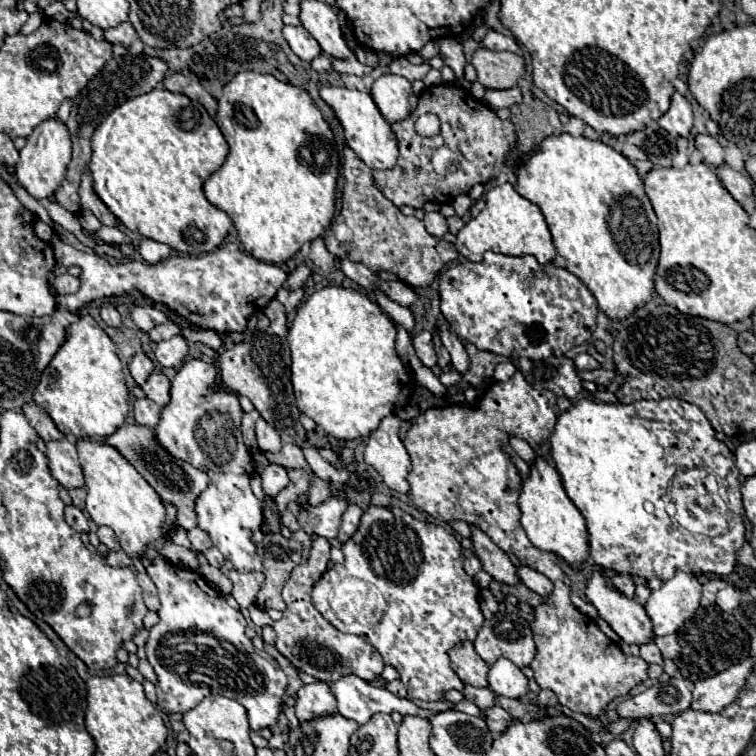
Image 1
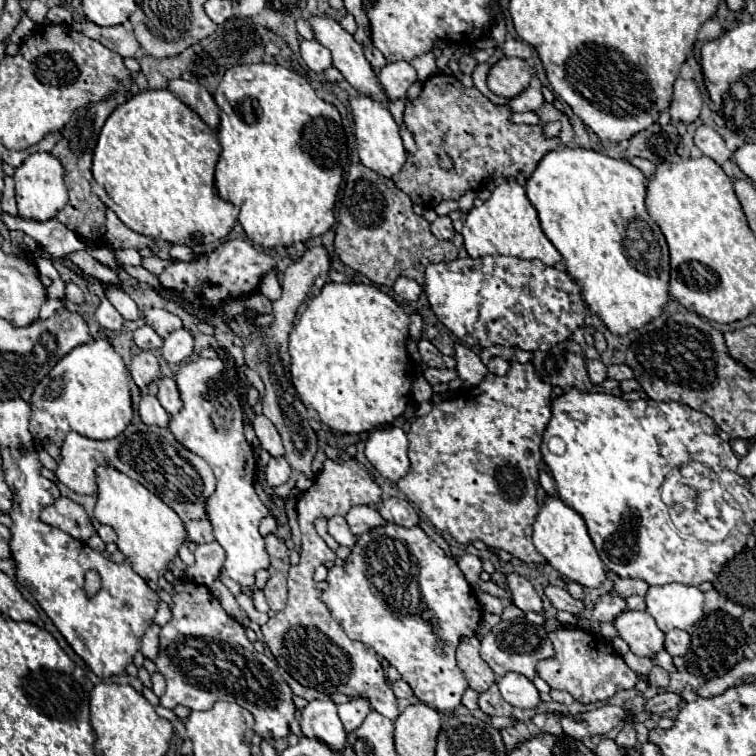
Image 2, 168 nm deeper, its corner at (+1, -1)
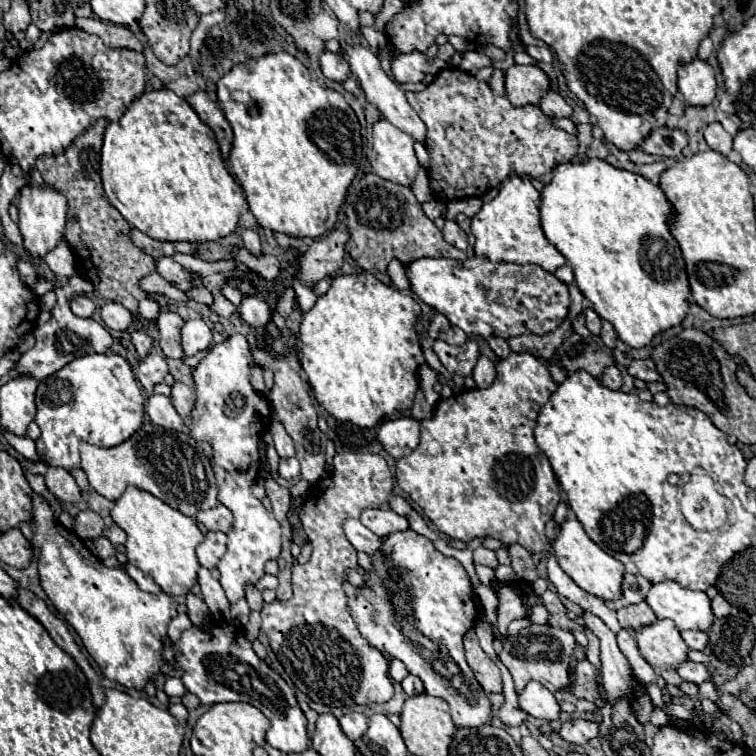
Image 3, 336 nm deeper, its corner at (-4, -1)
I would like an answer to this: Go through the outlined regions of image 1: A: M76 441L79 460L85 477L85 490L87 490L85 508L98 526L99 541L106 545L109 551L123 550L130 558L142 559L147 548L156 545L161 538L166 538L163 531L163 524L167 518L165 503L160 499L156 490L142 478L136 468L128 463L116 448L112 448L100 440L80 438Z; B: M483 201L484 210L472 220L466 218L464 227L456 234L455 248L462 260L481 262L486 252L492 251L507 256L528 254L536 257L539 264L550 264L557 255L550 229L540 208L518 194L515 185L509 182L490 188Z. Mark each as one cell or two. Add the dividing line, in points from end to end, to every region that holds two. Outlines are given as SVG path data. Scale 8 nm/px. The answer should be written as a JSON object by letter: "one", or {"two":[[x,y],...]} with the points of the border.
{"A":{"two":[[98,527],[100,525],[107,525],[115,534],[121,549]]},"B":"one"}

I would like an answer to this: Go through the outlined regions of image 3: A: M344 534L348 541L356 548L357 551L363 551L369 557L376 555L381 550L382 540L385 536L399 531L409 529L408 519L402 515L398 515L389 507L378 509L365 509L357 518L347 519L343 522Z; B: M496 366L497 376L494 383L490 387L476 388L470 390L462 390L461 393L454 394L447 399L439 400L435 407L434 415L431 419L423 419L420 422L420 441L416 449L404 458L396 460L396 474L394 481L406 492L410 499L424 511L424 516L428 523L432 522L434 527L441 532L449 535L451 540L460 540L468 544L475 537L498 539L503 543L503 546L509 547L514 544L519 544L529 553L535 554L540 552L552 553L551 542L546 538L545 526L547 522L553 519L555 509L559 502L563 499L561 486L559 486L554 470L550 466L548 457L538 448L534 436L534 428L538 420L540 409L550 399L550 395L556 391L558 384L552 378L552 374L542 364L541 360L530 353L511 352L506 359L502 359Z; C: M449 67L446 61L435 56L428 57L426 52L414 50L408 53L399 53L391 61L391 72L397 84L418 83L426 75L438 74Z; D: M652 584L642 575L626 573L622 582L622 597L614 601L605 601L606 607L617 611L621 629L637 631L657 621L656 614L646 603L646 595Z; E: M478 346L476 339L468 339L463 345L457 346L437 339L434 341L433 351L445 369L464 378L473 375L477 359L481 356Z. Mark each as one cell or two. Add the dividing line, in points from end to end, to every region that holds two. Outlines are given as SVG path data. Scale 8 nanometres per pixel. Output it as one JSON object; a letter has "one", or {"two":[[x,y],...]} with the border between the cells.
{"A":{"two":[[358,517],[364,525],[382,538]]},"B":"one","C":"one","D":{"two":[[644,600],[622,606],[616,610]]},"E":"one"}

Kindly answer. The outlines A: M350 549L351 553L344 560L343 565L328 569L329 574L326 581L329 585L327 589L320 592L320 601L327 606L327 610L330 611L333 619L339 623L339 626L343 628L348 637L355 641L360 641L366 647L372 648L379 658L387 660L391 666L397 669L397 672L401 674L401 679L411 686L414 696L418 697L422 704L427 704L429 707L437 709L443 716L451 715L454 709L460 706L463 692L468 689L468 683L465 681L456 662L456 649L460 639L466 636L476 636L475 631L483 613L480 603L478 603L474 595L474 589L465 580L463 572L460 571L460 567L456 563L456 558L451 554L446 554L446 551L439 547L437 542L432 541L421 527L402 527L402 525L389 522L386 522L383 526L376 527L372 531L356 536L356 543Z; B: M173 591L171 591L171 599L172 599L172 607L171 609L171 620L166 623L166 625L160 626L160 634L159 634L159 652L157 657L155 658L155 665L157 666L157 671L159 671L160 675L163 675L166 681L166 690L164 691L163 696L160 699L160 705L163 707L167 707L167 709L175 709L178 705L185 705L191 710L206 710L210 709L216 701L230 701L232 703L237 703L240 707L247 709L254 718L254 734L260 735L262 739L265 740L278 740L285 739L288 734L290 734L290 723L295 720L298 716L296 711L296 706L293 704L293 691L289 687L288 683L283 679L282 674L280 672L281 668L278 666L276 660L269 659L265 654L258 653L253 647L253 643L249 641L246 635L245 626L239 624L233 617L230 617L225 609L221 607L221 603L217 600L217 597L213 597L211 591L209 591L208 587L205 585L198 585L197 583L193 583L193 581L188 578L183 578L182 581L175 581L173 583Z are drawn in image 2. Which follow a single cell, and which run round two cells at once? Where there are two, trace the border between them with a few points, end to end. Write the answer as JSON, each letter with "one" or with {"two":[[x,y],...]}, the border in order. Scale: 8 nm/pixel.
{"A":"one","B":"one"}

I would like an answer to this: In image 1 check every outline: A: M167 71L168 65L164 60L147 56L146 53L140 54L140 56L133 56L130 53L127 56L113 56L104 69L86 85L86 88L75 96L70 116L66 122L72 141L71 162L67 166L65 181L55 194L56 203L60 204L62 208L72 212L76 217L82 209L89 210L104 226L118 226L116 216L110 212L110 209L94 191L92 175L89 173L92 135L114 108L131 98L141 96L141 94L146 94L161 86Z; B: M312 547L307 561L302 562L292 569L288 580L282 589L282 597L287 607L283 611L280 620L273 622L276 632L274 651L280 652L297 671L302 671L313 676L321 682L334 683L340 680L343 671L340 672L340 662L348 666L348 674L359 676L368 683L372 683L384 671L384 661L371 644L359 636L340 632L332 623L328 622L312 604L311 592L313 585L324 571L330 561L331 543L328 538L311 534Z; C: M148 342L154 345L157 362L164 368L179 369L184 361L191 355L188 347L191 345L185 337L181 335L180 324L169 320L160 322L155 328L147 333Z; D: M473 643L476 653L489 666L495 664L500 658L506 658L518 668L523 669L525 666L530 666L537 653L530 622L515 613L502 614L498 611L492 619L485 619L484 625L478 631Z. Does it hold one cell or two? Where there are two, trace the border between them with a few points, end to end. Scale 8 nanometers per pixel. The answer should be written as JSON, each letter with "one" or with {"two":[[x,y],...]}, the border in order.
{"A":{"two":[[88,171],[82,175],[78,188],[78,197],[83,208]]},"B":"one","C":{"two":[[180,334],[177,333],[153,344]]},"D":"one"}

